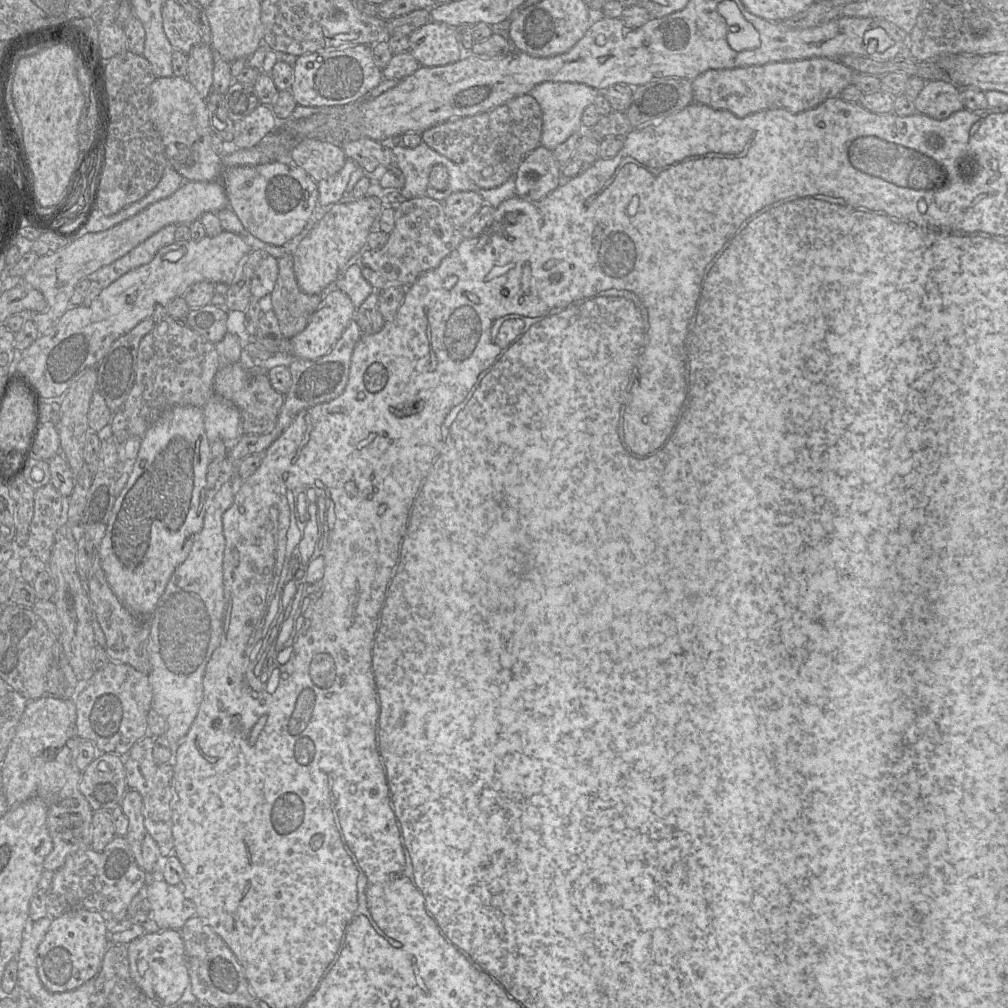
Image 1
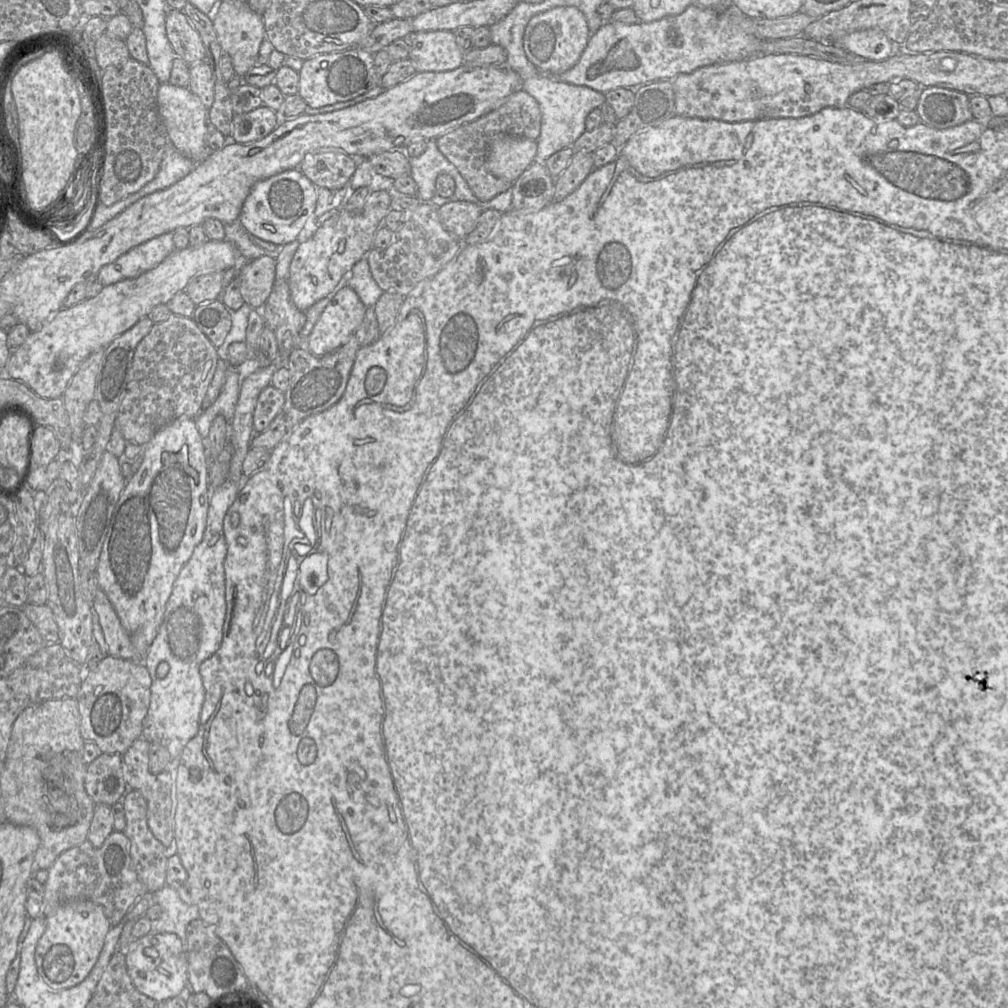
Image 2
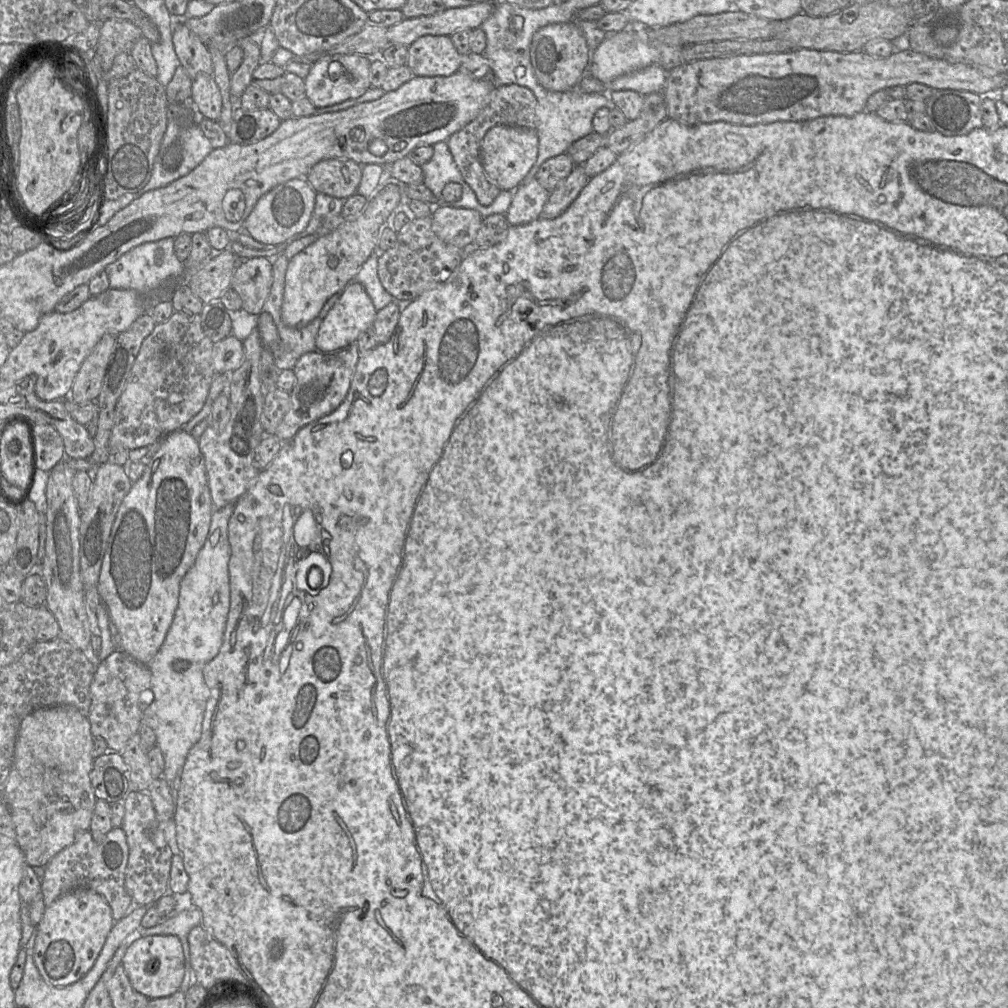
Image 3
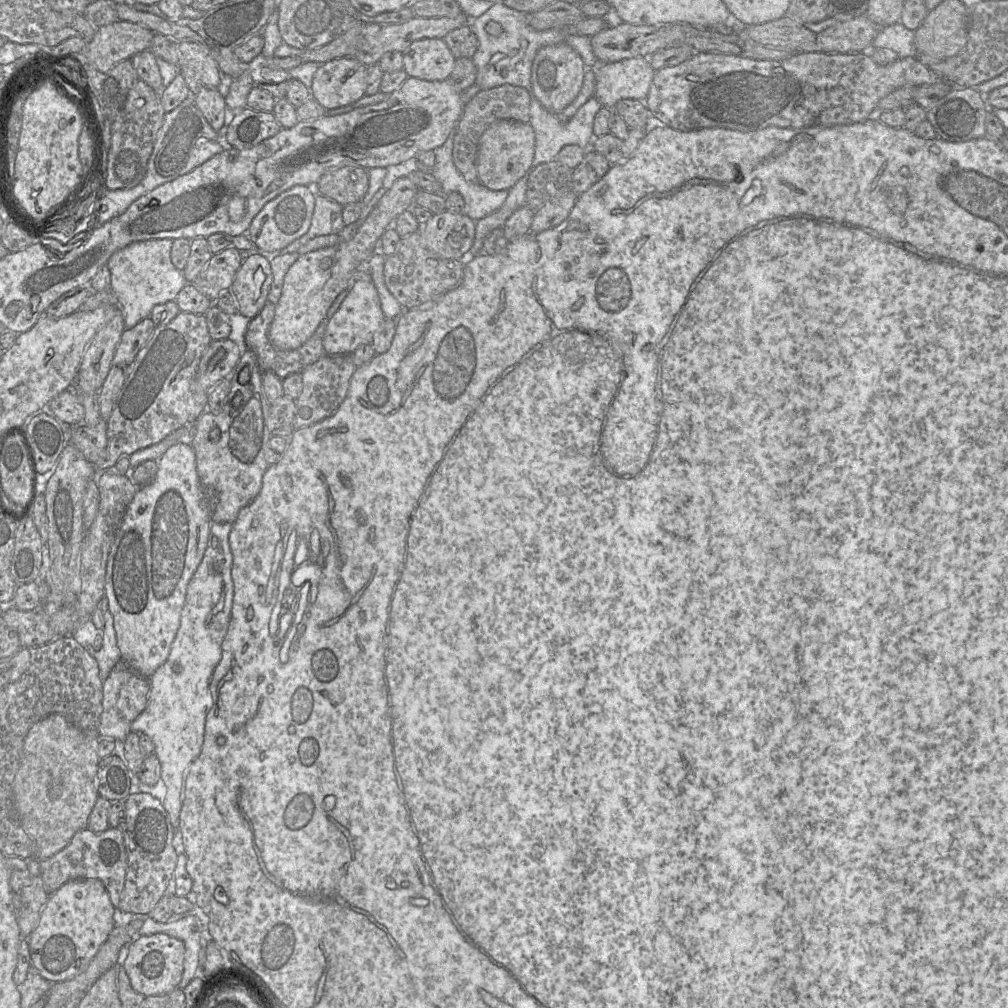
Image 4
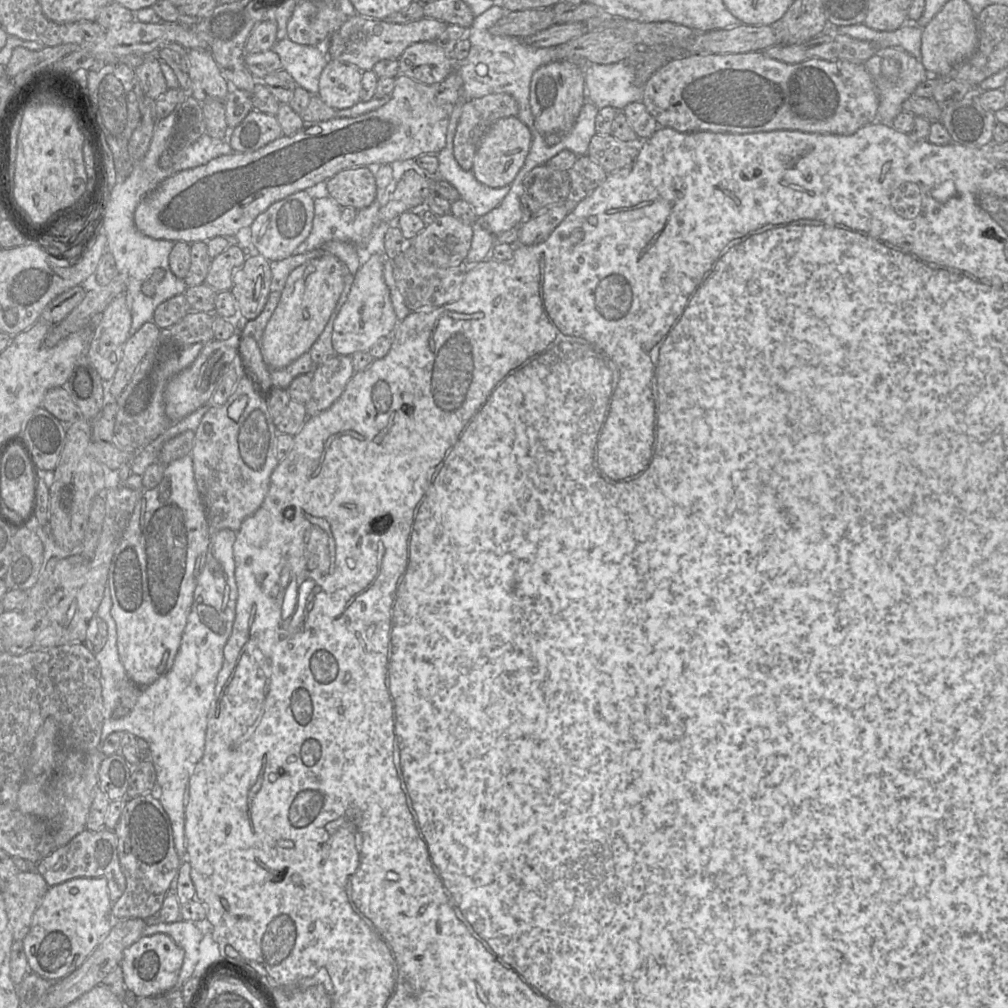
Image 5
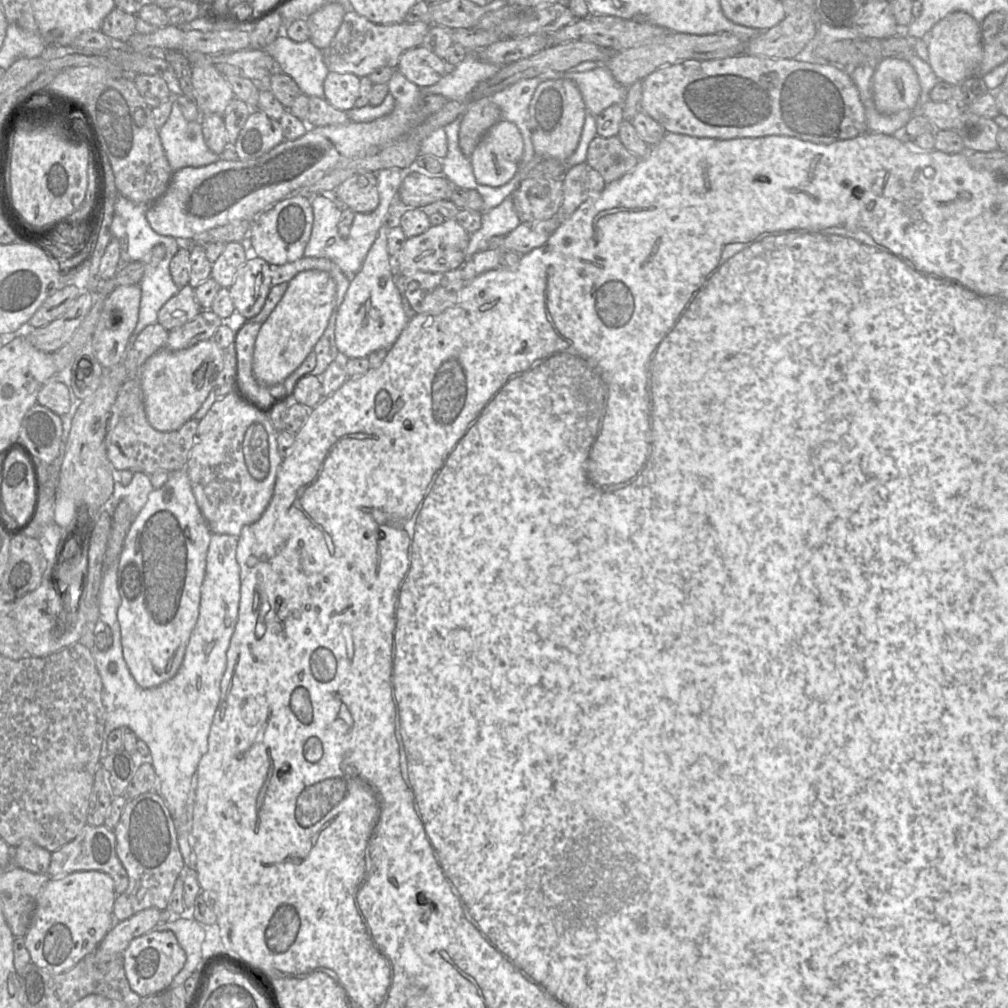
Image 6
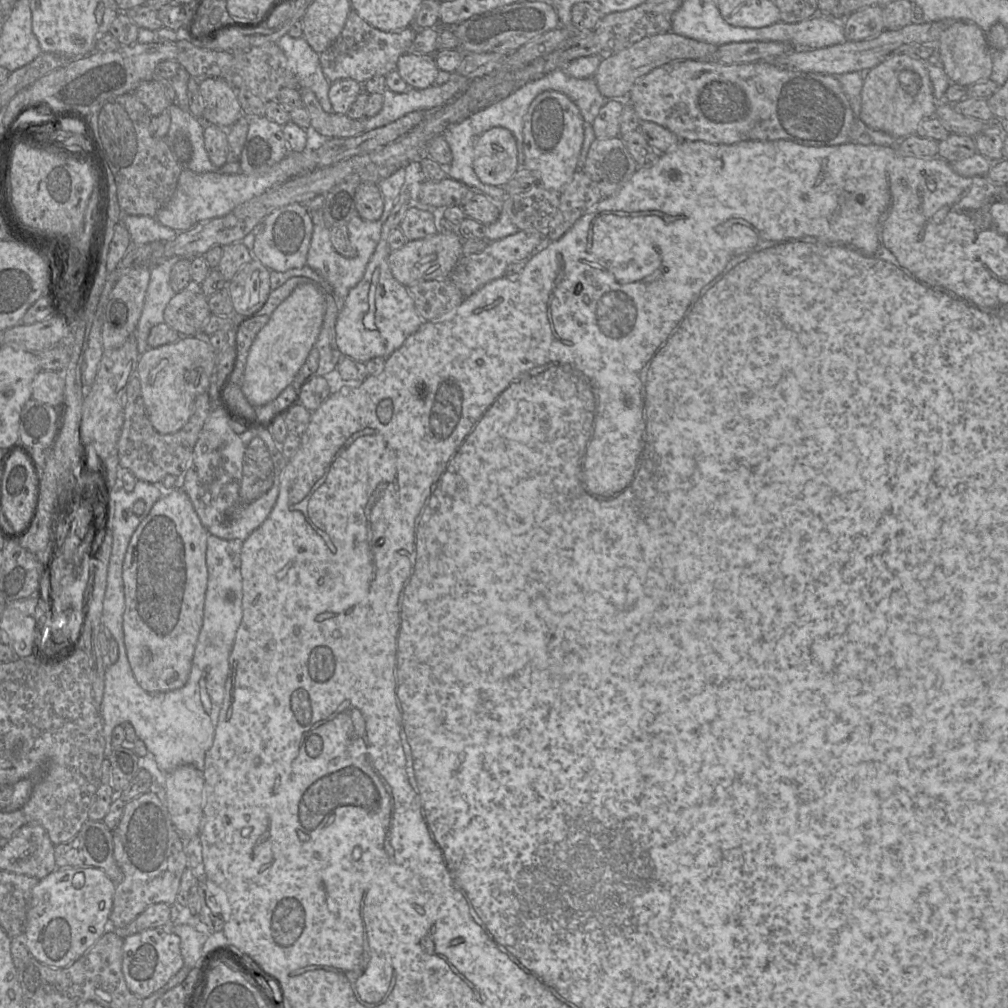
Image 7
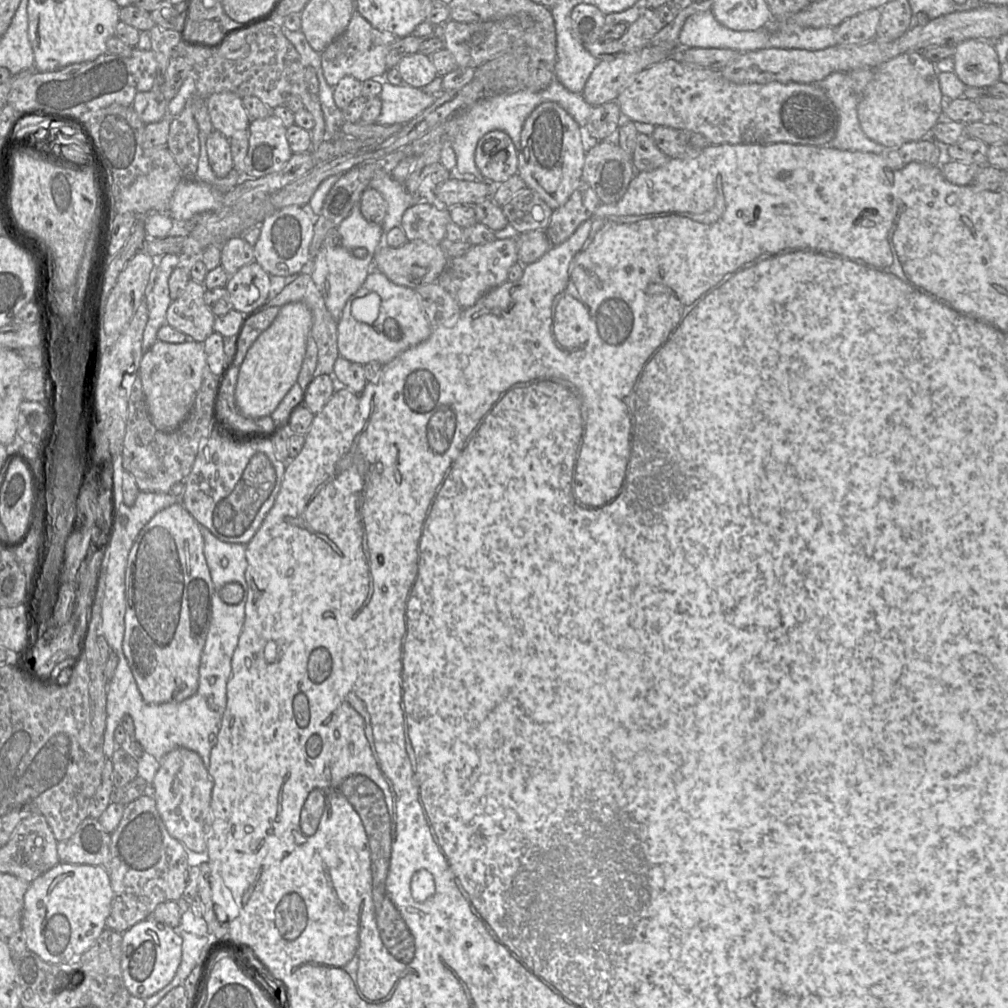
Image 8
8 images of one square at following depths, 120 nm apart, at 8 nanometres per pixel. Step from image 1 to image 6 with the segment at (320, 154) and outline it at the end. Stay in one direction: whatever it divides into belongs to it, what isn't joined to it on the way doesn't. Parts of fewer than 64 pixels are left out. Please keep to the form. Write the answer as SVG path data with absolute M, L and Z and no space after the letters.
M359 171L352 175L335 189L334 197L355 213L373 212L380 201L376 173Z

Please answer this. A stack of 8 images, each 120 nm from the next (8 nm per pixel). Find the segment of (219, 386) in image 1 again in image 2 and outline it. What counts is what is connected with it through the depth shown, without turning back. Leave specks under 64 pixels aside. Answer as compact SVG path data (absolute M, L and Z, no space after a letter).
M272 384L260 392L253 414L255 434L268 428L284 406L285 399L285 392L275 388Z

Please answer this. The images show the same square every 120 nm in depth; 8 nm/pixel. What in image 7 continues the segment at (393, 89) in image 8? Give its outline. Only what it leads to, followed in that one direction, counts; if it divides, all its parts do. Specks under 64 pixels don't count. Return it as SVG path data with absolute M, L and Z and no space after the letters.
M456 72L442 85L432 85L424 89L409 88L403 93L396 93L386 88L383 92L382 109L373 117L362 119L366 130L385 126L414 111L434 111L441 108L457 96L464 93L472 80Z

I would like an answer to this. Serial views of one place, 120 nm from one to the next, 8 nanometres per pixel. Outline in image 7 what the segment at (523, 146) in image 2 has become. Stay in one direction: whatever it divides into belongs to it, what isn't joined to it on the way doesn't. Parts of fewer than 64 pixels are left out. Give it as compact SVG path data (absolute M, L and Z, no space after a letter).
M503 127L484 132L476 142L473 169L479 180L488 185L504 186L518 171L514 135Z

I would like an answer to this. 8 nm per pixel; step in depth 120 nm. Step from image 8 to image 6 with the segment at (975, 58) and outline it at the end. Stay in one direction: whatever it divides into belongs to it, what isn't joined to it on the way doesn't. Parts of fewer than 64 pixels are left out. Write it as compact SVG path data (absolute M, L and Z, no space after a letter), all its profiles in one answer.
M955 11L947 14L932 27L926 42L929 55L928 64L939 81L955 86L977 75L977 68L983 57L982 33L980 24L968 13Z

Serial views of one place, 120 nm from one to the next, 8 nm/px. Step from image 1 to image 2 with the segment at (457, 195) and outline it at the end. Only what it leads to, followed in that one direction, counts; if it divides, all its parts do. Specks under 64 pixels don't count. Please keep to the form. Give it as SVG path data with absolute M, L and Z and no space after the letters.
M450 201L438 208L441 225L462 241L476 227L481 208L468 201Z

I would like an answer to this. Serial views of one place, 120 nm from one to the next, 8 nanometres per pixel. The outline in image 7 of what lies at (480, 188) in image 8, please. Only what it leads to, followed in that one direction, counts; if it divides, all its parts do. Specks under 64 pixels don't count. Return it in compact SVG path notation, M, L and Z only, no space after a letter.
M449 177L440 181L425 179L421 184L419 200L437 208L460 206L469 190L464 183Z

